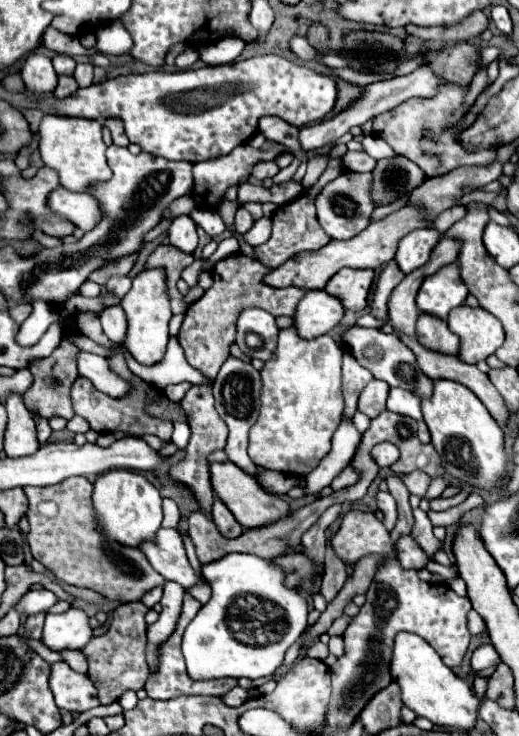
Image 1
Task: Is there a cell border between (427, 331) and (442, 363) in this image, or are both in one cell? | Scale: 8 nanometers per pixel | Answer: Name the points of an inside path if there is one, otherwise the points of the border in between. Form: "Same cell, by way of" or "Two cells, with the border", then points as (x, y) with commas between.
Two cells, with the border (415, 335), (418, 337), (420, 344), (423, 344), (426, 348), (435, 350), (436, 352), (443, 352), (444, 354), (457, 355)

